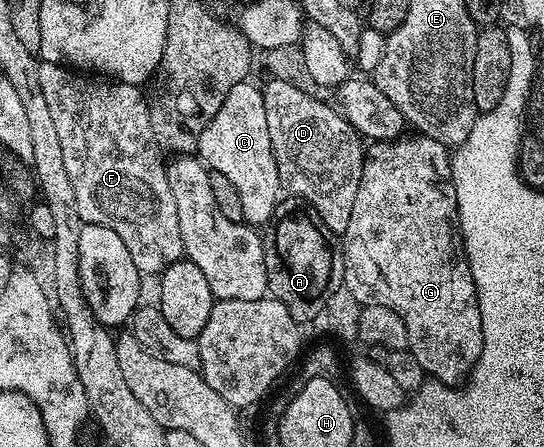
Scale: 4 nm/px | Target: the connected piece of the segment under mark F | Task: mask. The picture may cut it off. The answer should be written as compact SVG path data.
M46 62L40 63L37 79L41 82L41 94L45 94L45 102L53 113L65 171L69 173L69 182L73 185L73 198L77 198L80 220L84 224L109 226L109 230L114 230L117 238L125 242L129 254L133 254L133 266L137 266L141 274L161 274L173 262L184 259L177 202L173 202L167 164L162 160L164 157L151 129L151 110L145 92L143 96L144 89L137 84L111 83L103 78L92 78L62 64Z

